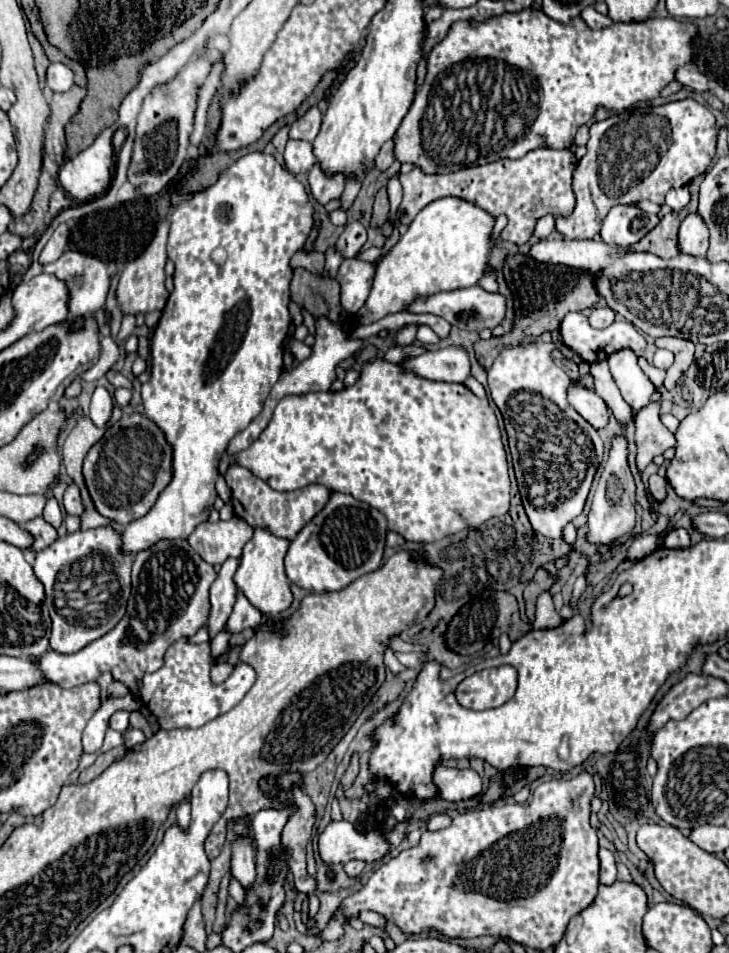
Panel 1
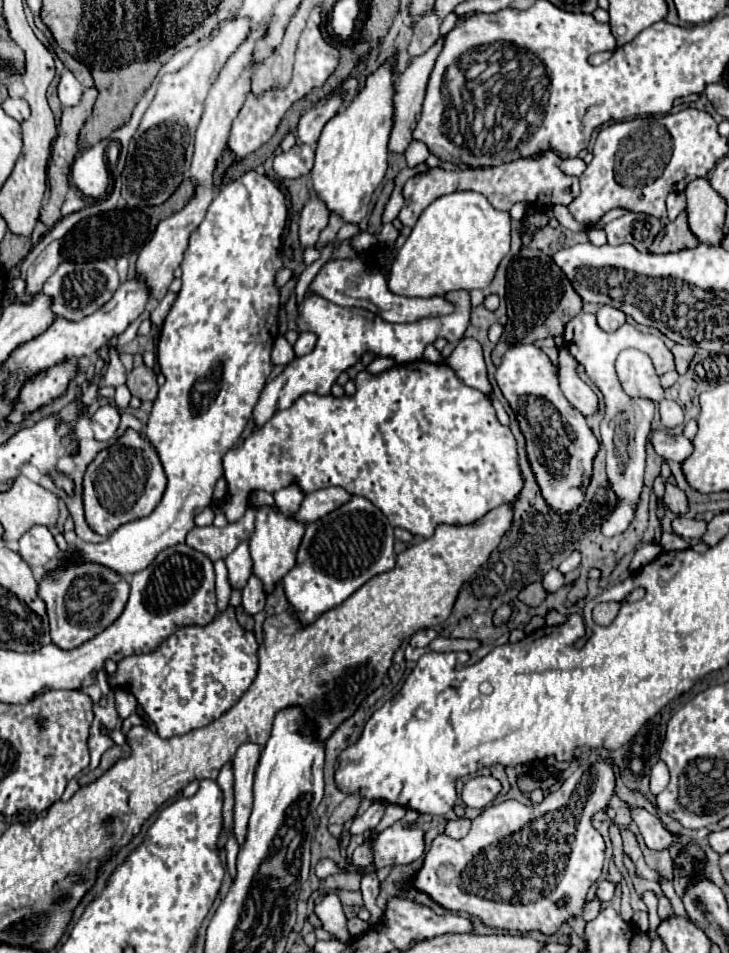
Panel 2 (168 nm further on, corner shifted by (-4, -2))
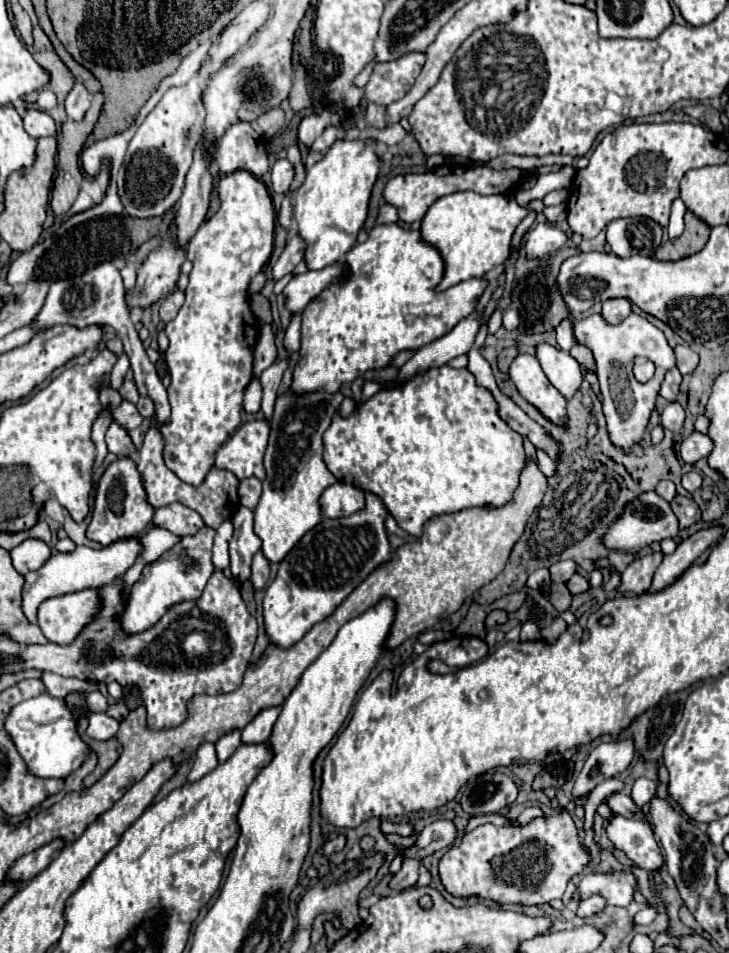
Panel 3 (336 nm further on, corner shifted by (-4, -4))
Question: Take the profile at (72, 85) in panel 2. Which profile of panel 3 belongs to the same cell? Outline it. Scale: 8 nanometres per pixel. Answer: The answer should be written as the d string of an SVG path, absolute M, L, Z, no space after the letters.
M76 82L74 88L70 90L70 94L66 96L66 112L68 112L68 118L80 122L84 118L86 110L90 108L90 100L92 100L92 94L82 84Z

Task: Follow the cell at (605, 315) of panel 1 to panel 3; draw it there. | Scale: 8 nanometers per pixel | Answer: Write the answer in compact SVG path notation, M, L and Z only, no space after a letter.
M610 298L604 302L602 314L610 324L620 324L630 314L630 300L628 298Z

